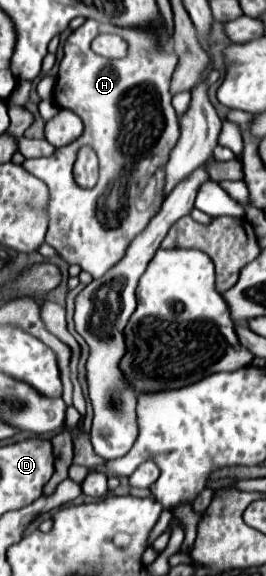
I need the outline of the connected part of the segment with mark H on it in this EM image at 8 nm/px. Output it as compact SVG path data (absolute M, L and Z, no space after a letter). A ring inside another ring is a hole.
M87 19L77 31L73 31L63 47L65 55L59 63L59 75L57 75L57 87L55 87L55 103L63 109L75 111L83 123L85 131L83 135L55 151L51 157L41 159L25 159L21 165L25 171L41 179L49 187L49 199L47 199L47 215L49 215L49 231L47 231L47 243L59 251L59 255L69 265L79 265L83 271L87 271L93 279L103 277L121 257L125 257L125 251L129 249L133 237L141 233L151 217L155 217L165 201L165 165L169 161L169 153L173 145L177 145L181 127L179 127L179 115L175 113L169 93L171 77L177 67L177 55L167 53L159 43L159 25L147 25L147 27L117 27L109 23L99 23ZM99 33L117 33L129 43L129 53L125 59L119 61L103 61L101 55L91 51L91 41ZM81 147L93 147L99 157L99 183L93 189L81 189L73 181L73 163L77 159L77 151Z

